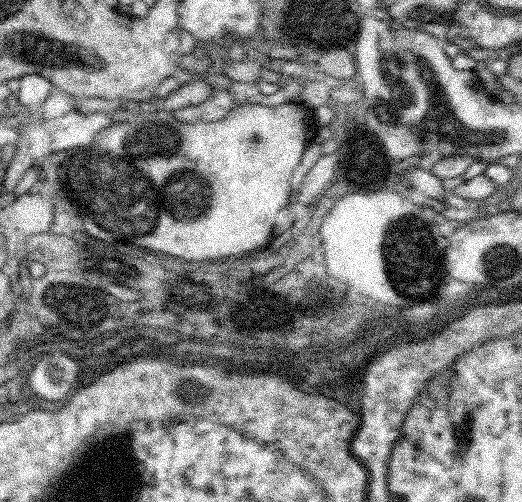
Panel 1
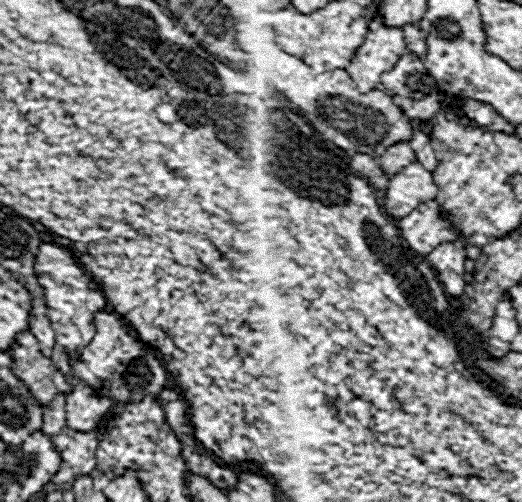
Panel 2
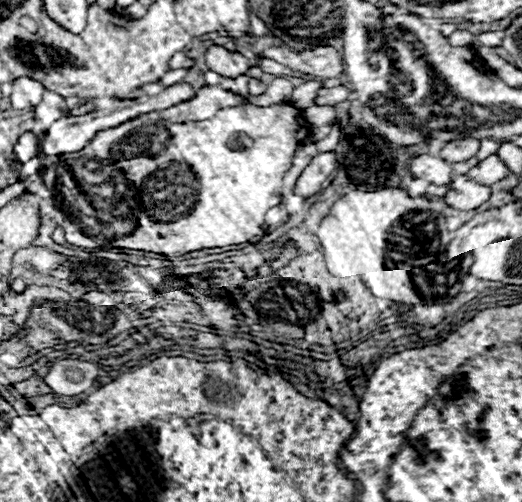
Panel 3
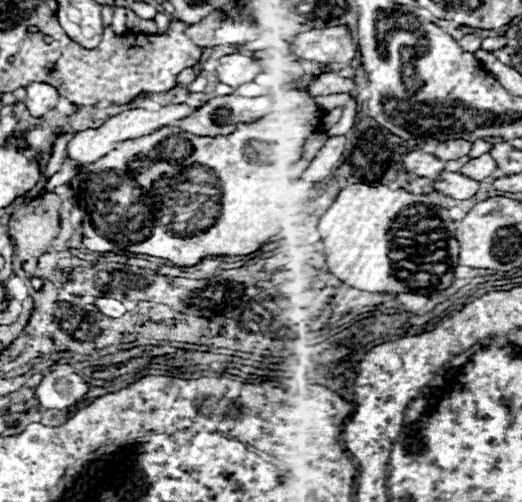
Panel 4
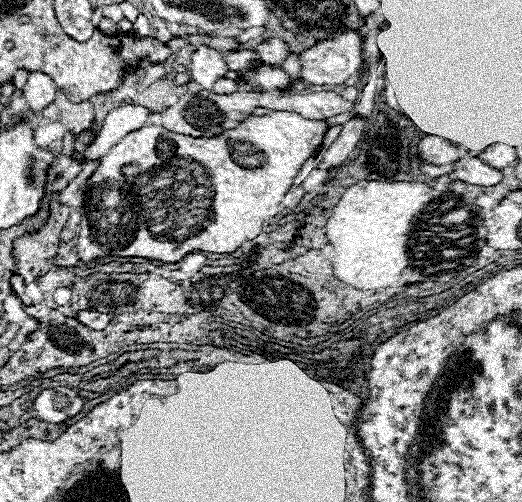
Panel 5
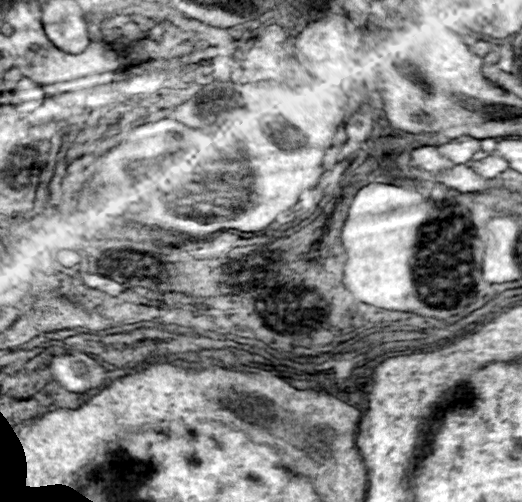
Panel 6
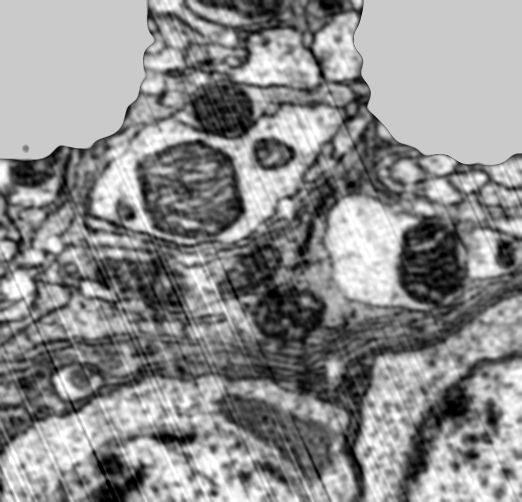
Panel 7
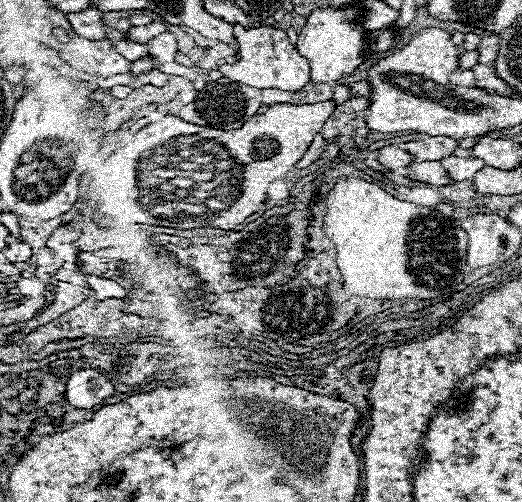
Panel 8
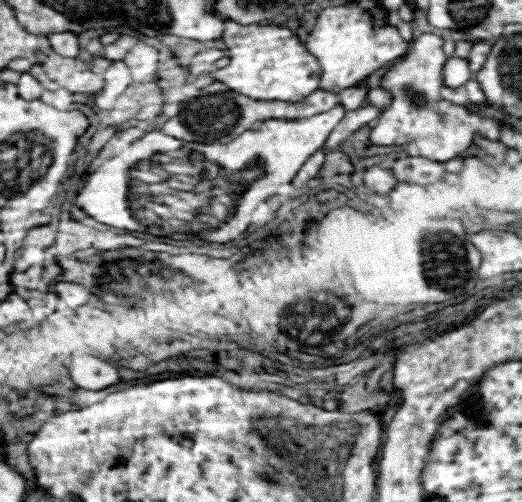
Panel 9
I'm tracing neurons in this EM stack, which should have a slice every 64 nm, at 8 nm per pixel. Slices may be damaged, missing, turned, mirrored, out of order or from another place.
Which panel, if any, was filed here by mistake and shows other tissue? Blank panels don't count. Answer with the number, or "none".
2

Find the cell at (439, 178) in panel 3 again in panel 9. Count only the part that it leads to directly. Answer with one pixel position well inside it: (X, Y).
(377, 180)

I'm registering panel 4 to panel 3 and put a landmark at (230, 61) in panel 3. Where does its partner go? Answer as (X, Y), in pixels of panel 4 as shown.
(245, 73)

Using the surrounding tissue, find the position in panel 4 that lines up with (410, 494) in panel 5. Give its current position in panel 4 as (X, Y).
(395, 497)

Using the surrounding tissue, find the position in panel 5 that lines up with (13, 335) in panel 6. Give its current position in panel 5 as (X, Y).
(4, 375)

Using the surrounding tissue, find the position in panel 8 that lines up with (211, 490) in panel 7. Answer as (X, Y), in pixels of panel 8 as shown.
(210, 496)

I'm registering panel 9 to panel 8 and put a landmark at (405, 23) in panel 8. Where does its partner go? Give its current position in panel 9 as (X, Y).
(407, 27)

